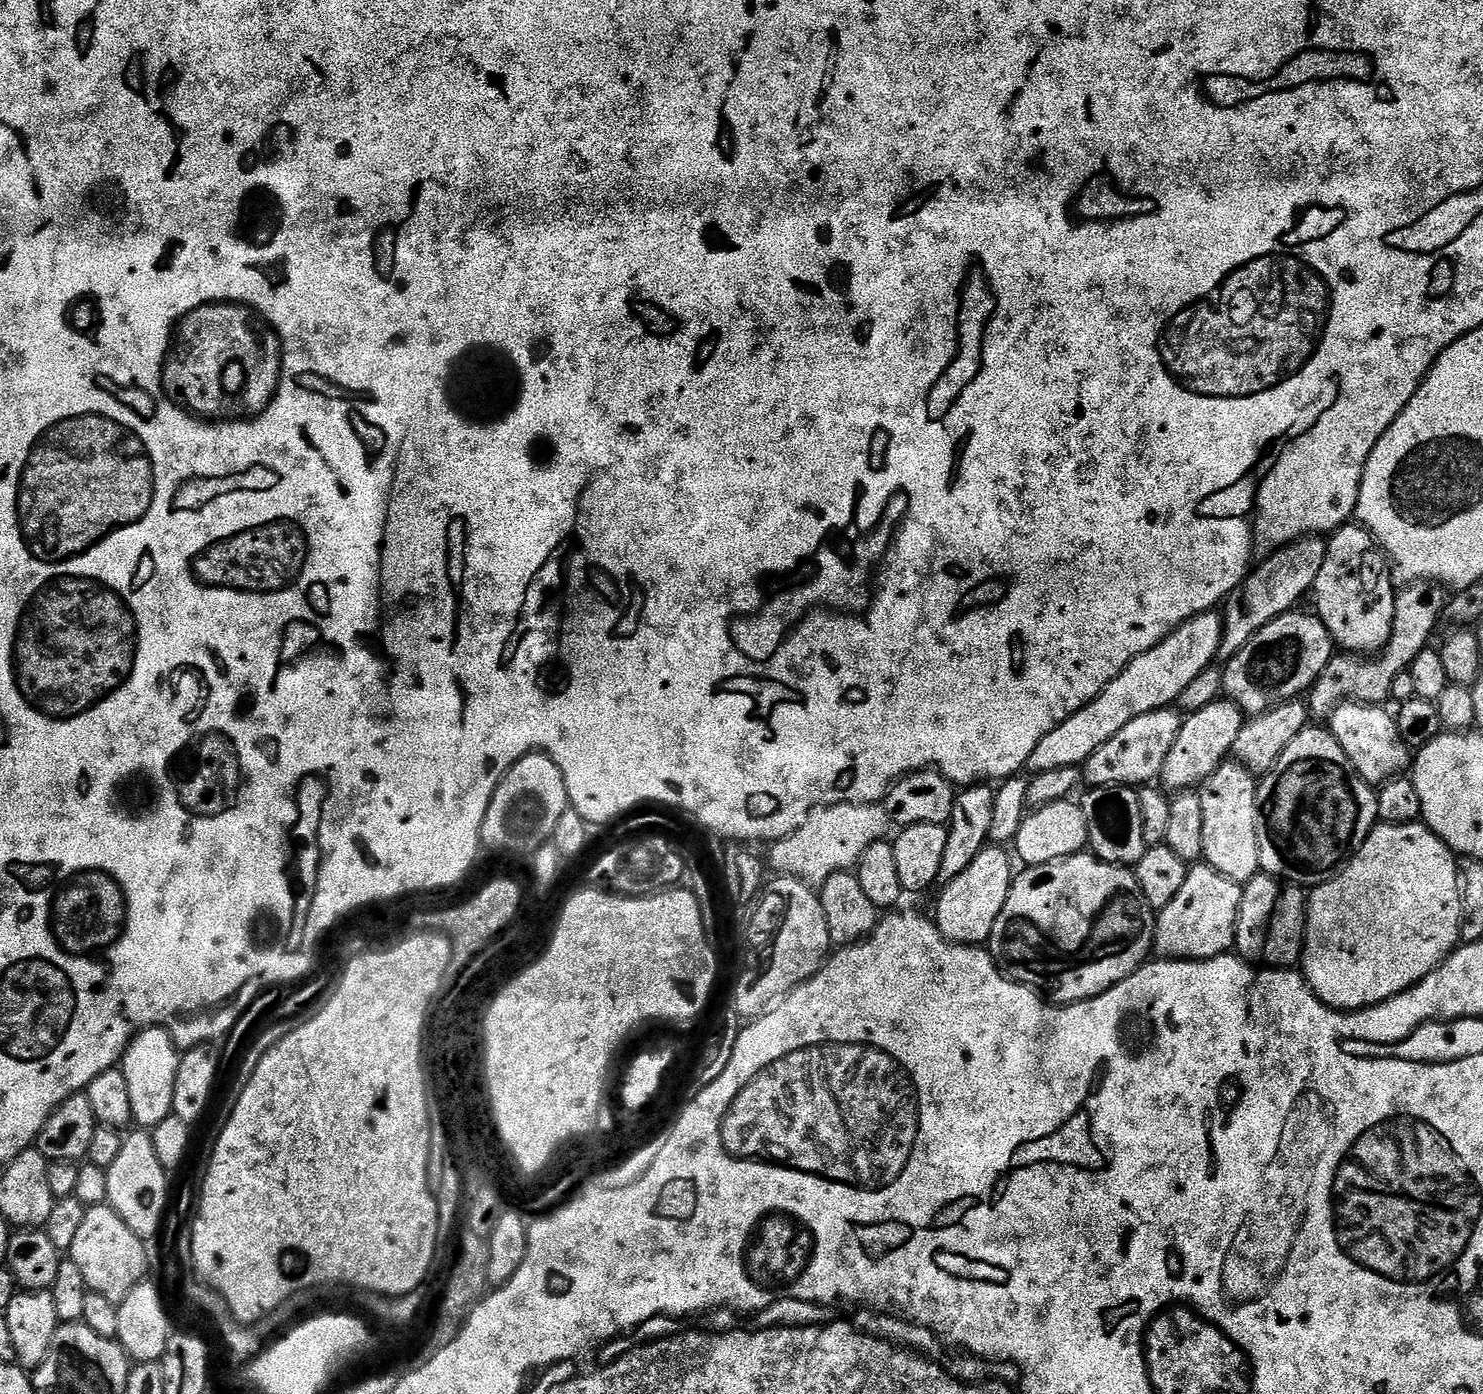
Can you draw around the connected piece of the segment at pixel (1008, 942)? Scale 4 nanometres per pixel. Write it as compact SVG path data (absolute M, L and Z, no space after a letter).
M1082 851L1077 856L1068 856L1064 860L1025 867L1023 871L1024 873L1021 876L1019 873L1013 879L1010 894L1006 898L1006 906L1002 906L1002 914L998 914L998 922L994 922L994 930L990 934L986 945L988 951L992 953L993 960L996 961L996 967L1005 976L1043 994L1051 1003L1063 1006L1102 995L1107 988L1112 988L1118 982L1125 980L1130 974L1138 971L1141 964L1149 959L1154 948L1157 913L1152 911L1150 902L1146 902L1146 894L1142 894L1142 886L1138 886L1138 878L1131 867L1123 864L1108 864L1106 861L1097 858L1097 856Z

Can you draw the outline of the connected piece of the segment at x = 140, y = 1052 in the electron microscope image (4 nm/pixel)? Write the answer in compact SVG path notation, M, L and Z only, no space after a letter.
M146 1028L143 1032L137 1032L128 1043L128 1049L124 1051L122 1071L130 1094L132 1119L141 1129L156 1128L158 1122L172 1115L174 1078L178 1078L181 1055L181 1049L176 1047L164 1028Z

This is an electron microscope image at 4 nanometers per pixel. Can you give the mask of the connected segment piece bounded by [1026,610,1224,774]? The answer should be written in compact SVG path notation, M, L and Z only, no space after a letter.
M1219 611L1203 612L1194 618L1187 620L1181 628L1176 628L1158 646L1146 650L1146 654L1138 654L1082 710L1070 714L1066 722L1062 722L1056 728L1050 730L1034 746L1034 754L1030 754L1026 768L1029 773L1035 774L1046 770L1058 770L1059 768L1074 768L1082 766L1098 750L1098 746L1106 746L1118 730L1123 730L1134 718L1144 714L1150 714L1159 708L1168 708L1179 701L1182 690L1202 674L1202 670L1213 667L1214 661L1220 655L1220 643L1224 633L1224 617Z

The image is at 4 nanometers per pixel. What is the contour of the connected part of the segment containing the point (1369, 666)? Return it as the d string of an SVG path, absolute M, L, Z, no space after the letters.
M1408 582L1396 593L1394 602L1394 626L1386 646L1371 658L1355 654L1336 654L1332 661L1322 670L1322 674L1312 685L1306 696L1308 711L1313 717L1331 717L1337 704L1355 702L1357 704L1385 703L1392 694L1394 678L1408 671L1408 668L1422 654L1424 648L1433 643L1432 635L1436 627L1442 624L1446 603L1446 592L1443 587L1431 582Z

